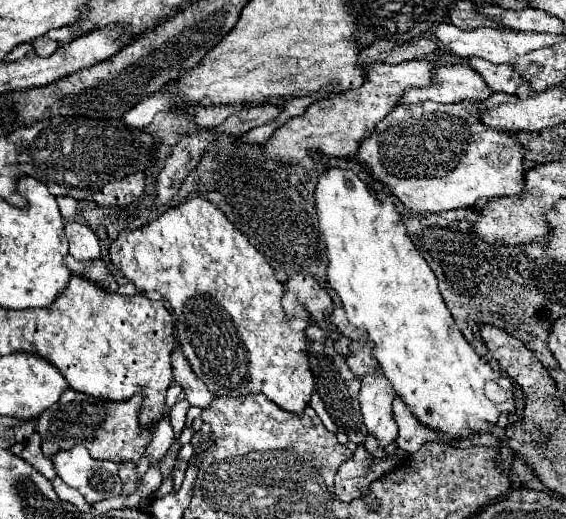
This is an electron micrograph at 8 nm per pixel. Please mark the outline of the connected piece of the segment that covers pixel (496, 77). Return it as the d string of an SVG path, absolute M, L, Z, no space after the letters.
M443 53L439 57L443 57L445 63L455 63L455 61L469 61L469 63L473 63L473 67L483 75L485 83L493 91L505 91L509 95L515 95L517 87L523 83L521 75L517 75L517 71L513 71L511 65L493 65L493 63L489 63L485 59L479 59L479 57L457 59L455 55L449 55L449 53Z

